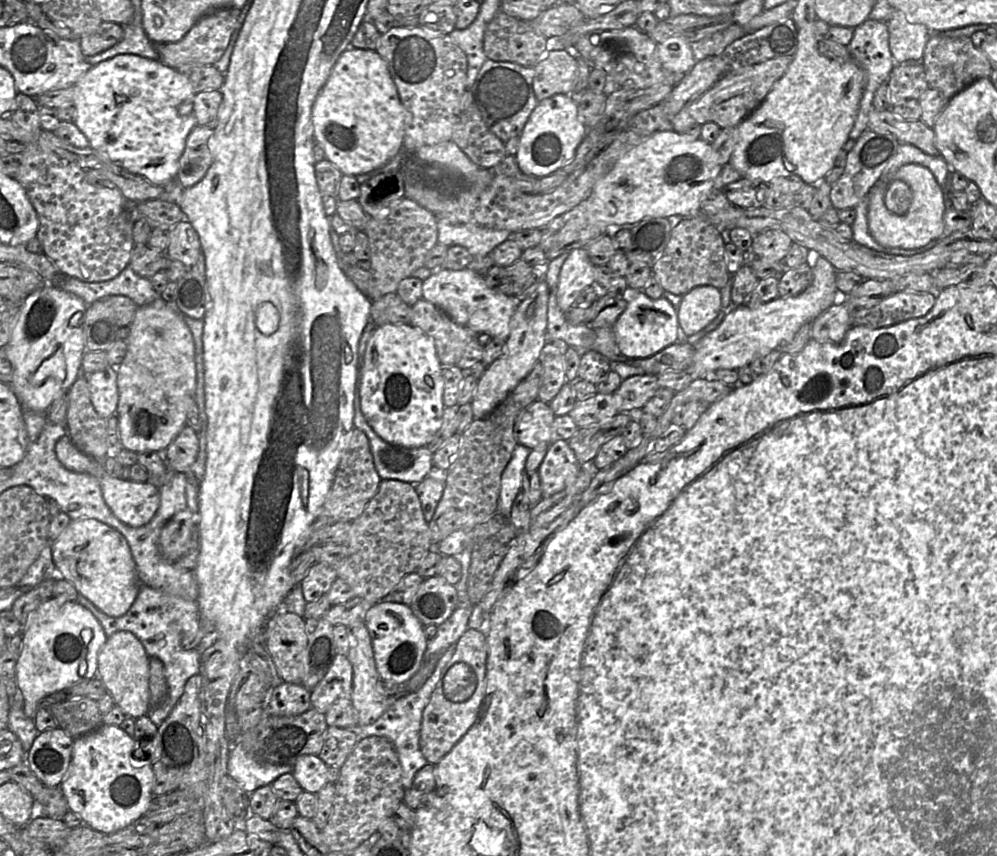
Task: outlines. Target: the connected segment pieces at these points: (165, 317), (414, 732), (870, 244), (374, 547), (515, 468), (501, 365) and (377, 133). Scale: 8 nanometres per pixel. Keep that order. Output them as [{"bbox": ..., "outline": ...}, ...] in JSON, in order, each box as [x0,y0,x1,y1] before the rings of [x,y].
[{"bbox":[116,298,197,453],"outline":[[[158,298],[155,302],[139,306],[129,325],[126,338],[127,351],[123,361],[116,367],[118,404],[116,415],[119,420],[119,448],[136,453],[145,451],[164,452],[174,438],[186,426],[189,407],[195,403],[197,372],[195,345],[192,333],[175,306]]]},{"bbox":[353,643,456,790],"outline":[[[456,643],[452,644],[441,655],[434,671],[419,690],[413,693],[399,695],[392,701],[389,708],[376,721],[367,726],[353,728],[359,740],[369,736],[381,736],[392,742],[401,764],[403,787],[405,790],[411,787],[416,773],[428,763],[420,749],[422,714],[429,703],[430,697],[439,681],[442,670],[455,652],[455,645]]]},{"bbox":[851,192,937,256],"outline":[[[870,192],[854,208],[856,212],[856,217],[854,222],[851,224],[853,232],[853,241],[881,253],[902,256],[911,256],[914,254],[924,252],[936,244],[937,240],[932,240],[926,245],[914,249],[902,249],[897,247],[886,247],[881,245],[873,238],[868,227],[869,204]]]},{"bbox":[332,479,431,603],"outline":[[[381,479],[376,494],[368,502],[362,514],[353,520],[350,526],[346,546],[346,555],[332,565],[337,577],[343,579],[352,589],[354,597],[361,597],[377,603],[388,598],[391,591],[409,573],[416,572],[417,567],[431,551],[431,530],[425,521],[416,484],[394,479]]]},{"bbox":[497,444,530,517],"outline":[[[518,444],[502,473],[497,511],[506,517],[510,517],[513,501],[522,491],[523,475],[526,472],[525,465],[530,452],[529,448]]]},{"bbox":[472,279,549,419],"outline":[[[542,279],[535,291],[521,301],[510,321],[510,334],[503,348],[501,357],[489,365],[487,371],[478,381],[478,387],[472,400],[475,419],[488,416],[509,394],[522,382],[541,360],[548,343],[547,314],[549,287]]]},{"bbox":[312,47,405,176],"outline":[[[349,47],[336,61],[325,85],[318,94],[312,109],[312,120],[314,126],[314,136],[322,144],[325,152],[325,159],[332,162],[343,175],[357,176],[359,174],[370,172],[393,158],[404,145],[405,136],[405,109],[400,100],[396,85],[390,75],[387,63],[378,54],[376,50],[357,49]]]}]

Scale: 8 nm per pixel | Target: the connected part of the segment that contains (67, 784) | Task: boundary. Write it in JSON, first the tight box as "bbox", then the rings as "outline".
{"bbox":[59,724,154,835],"outline":[[[102,724],[94,731],[73,739],[71,761],[59,787],[69,810],[79,815],[88,827],[109,835],[145,815],[153,797],[154,773],[150,764],[140,763],[141,758],[133,758],[135,746],[134,739],[116,725]]]}

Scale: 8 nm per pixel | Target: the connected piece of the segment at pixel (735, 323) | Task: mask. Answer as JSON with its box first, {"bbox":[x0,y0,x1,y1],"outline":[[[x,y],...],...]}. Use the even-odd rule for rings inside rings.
{"bbox":[690,250,839,378],"outline":[[[815,250],[809,251],[806,262],[814,267],[813,279],[802,293],[792,297],[778,297],[758,306],[733,307],[722,323],[695,345],[695,355],[690,367],[695,378],[712,377],[719,369],[737,370],[749,365],[754,359],[781,348],[793,339],[804,324],[812,323],[837,302],[839,293],[835,268],[823,256],[817,255]]]}

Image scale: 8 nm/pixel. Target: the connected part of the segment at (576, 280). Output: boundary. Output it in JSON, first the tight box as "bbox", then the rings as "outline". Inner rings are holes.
{"bbox":[557,248,595,313],"outline":[[[585,248],[569,252],[560,271],[557,291],[557,303],[564,313],[574,307],[576,299],[585,289],[595,286],[595,267]]]}

